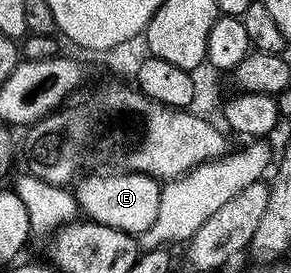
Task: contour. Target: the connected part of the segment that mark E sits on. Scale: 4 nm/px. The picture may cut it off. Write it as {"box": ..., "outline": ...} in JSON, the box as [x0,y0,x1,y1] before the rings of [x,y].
{"box":[73,171,161,235],"outline":[[[107,171],[102,175],[84,176],[74,186],[73,194],[84,218],[132,235],[142,235],[157,220],[157,207],[161,207],[160,188],[156,178],[144,173]]]}

